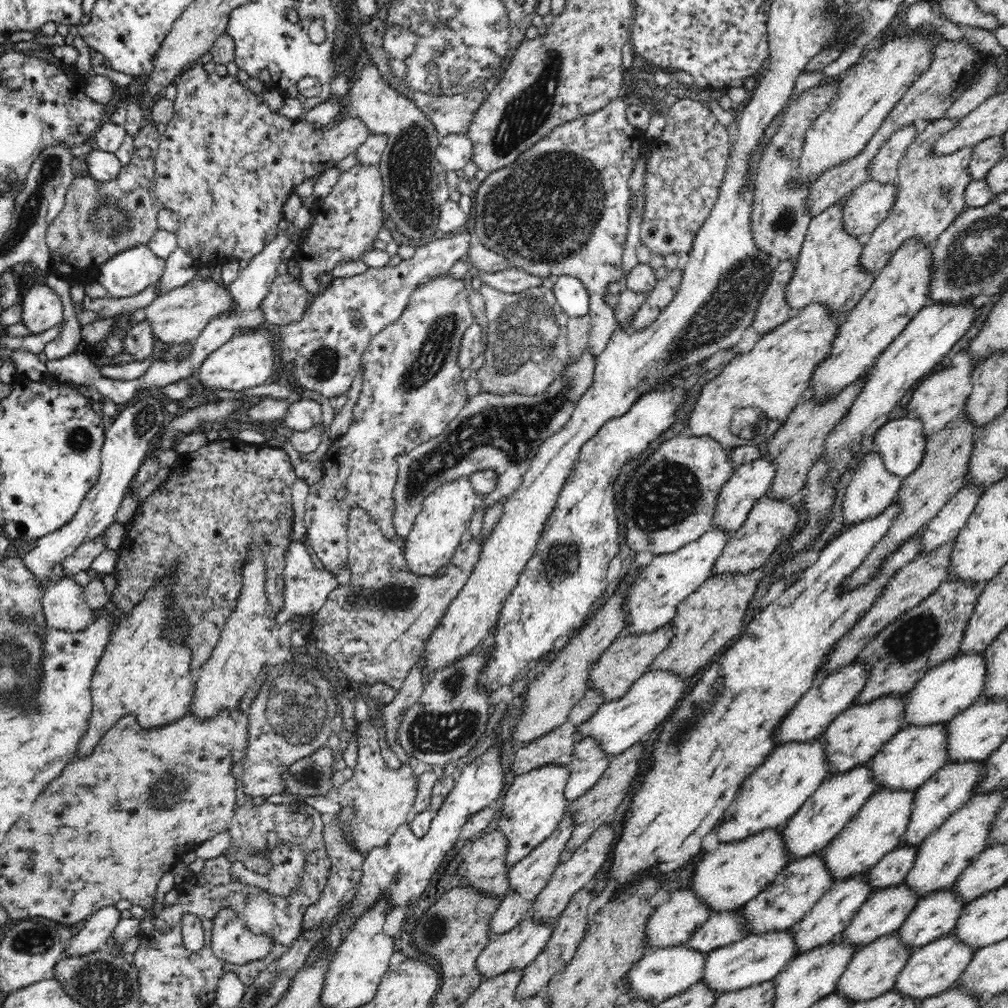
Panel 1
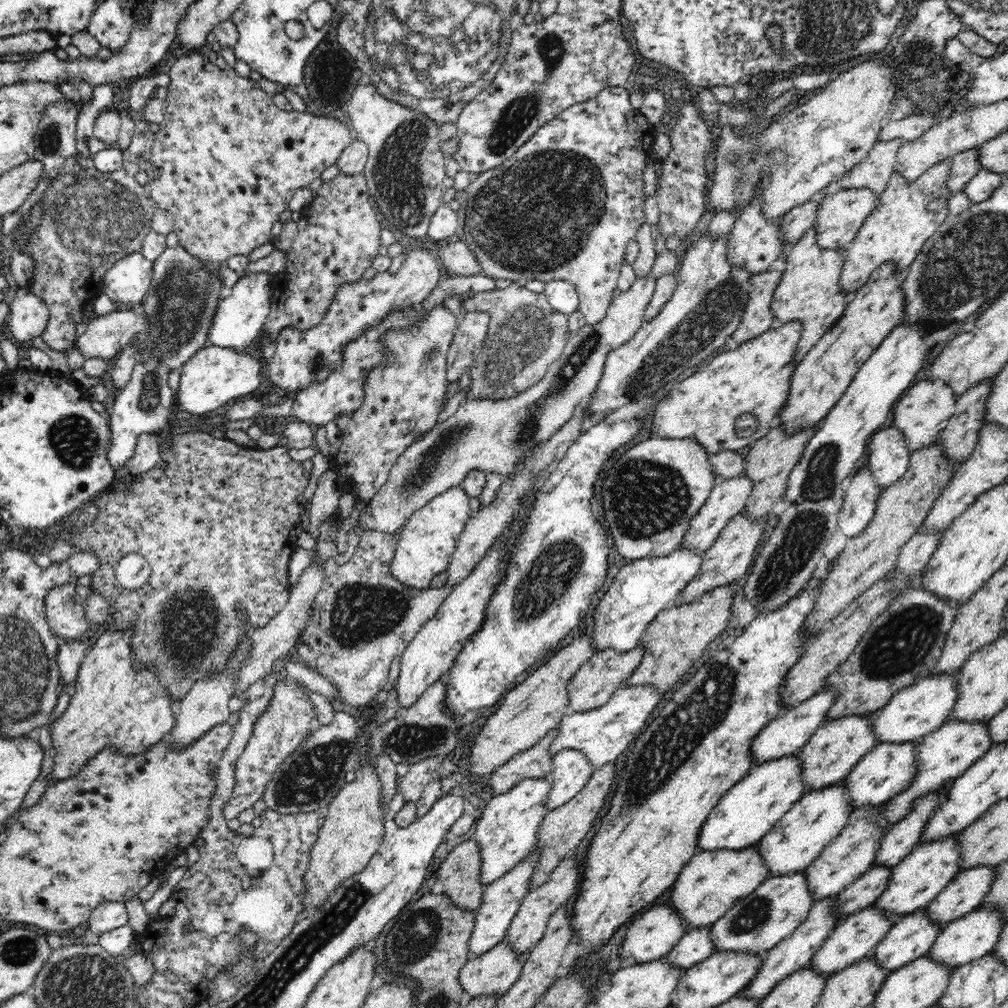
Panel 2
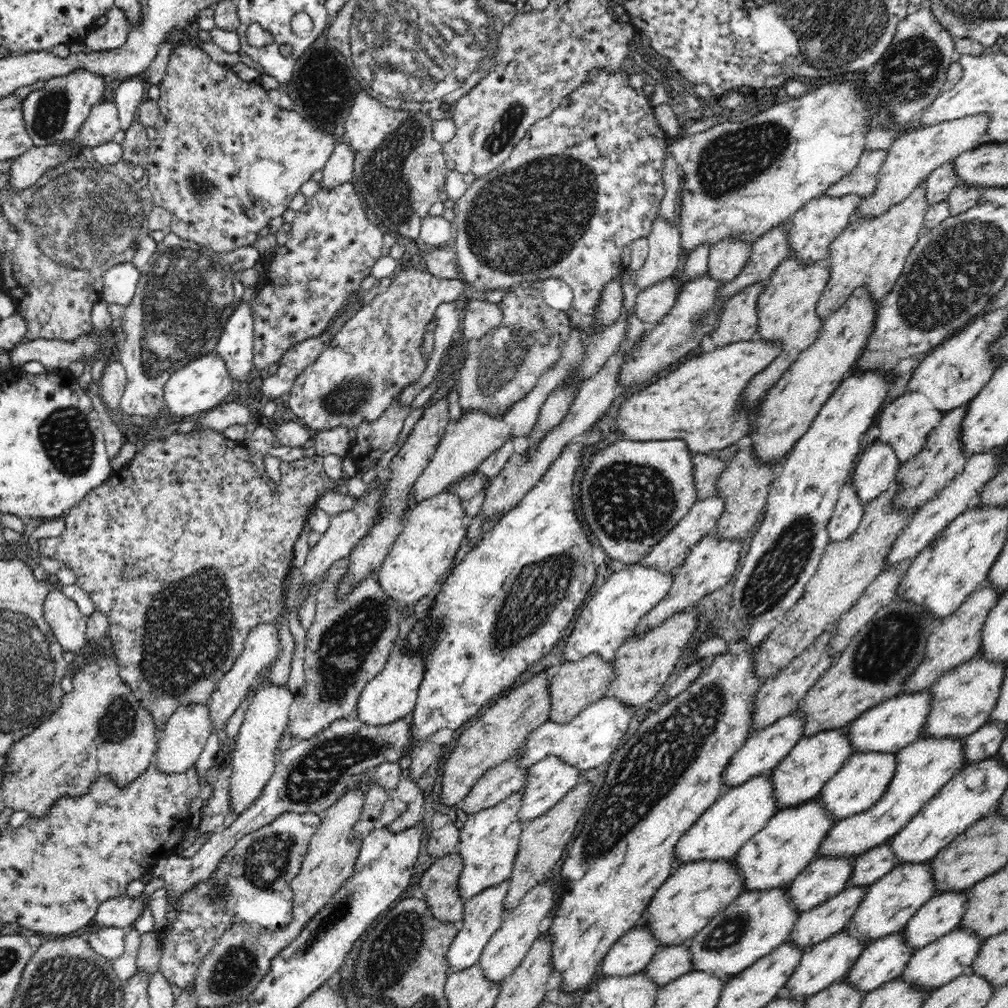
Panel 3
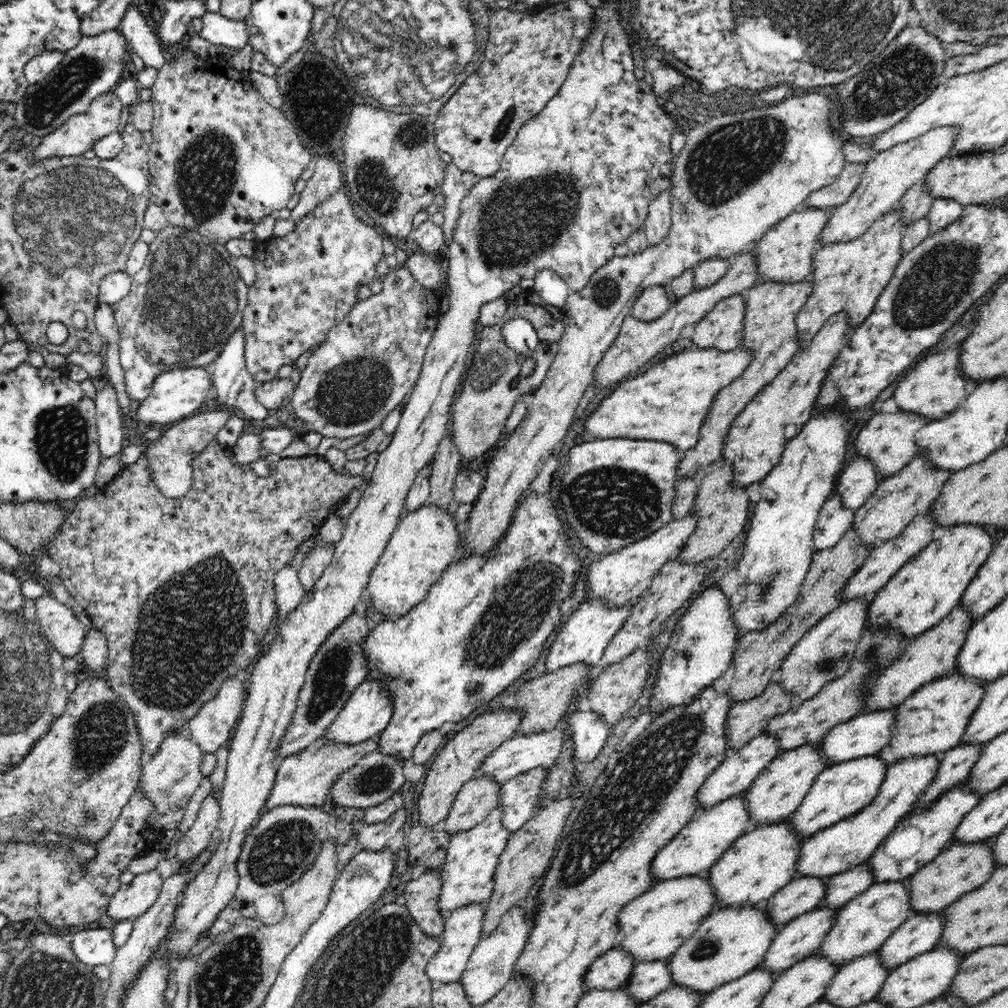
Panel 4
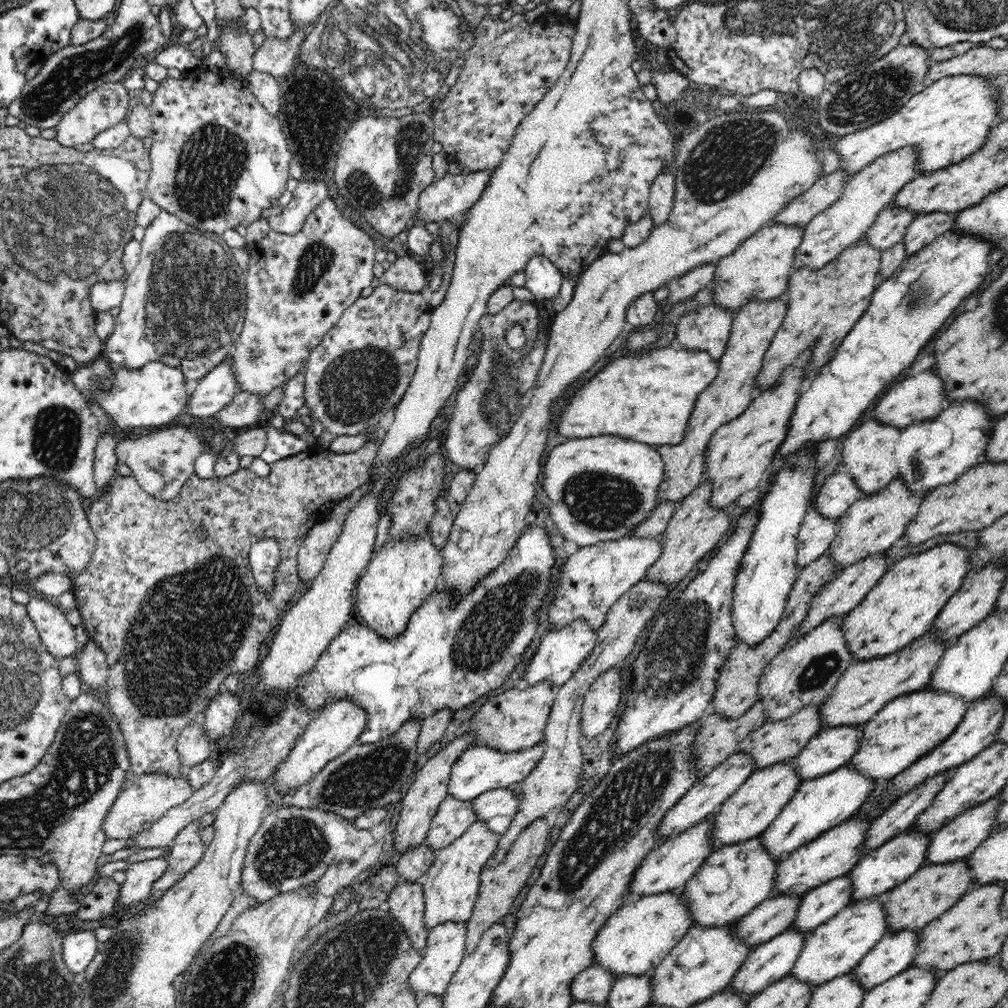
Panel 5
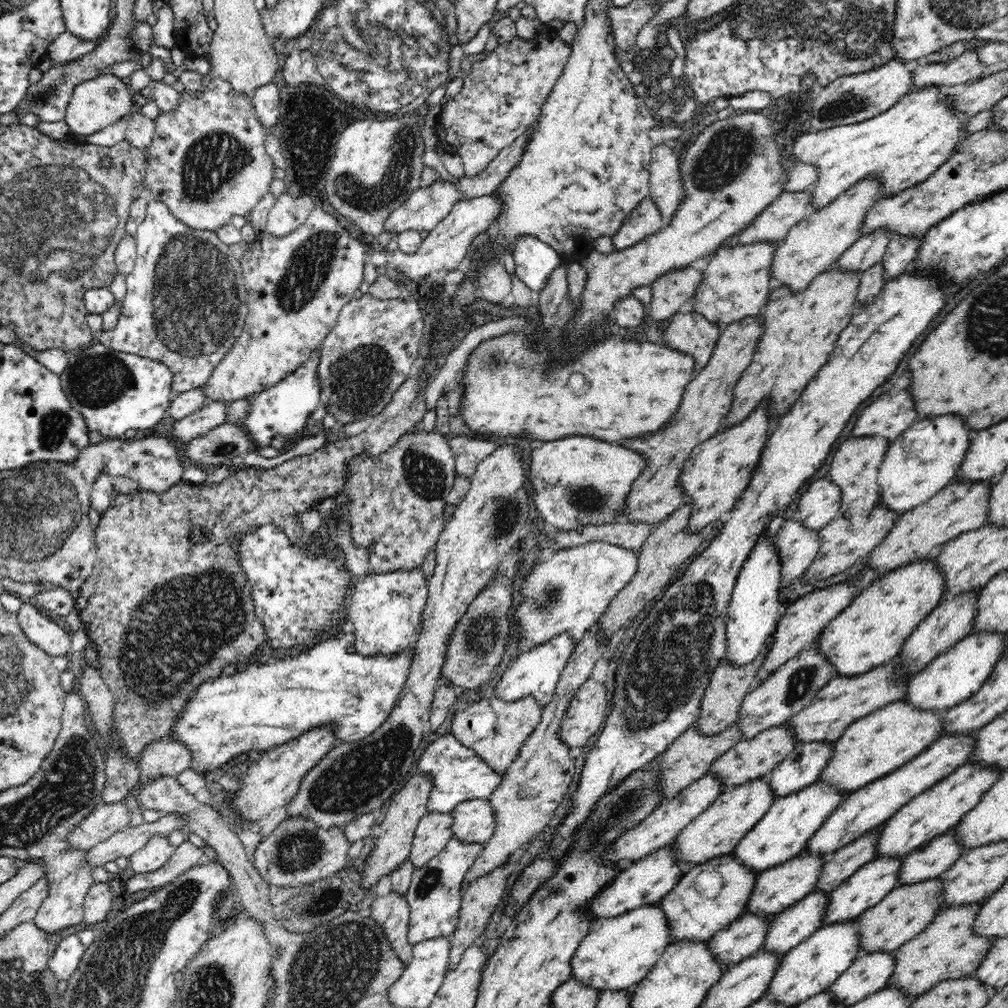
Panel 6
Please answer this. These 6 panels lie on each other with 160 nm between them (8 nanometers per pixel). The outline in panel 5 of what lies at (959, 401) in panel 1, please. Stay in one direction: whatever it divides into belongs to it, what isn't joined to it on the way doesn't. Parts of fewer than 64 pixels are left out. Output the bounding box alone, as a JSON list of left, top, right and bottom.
[841,417,904,495]

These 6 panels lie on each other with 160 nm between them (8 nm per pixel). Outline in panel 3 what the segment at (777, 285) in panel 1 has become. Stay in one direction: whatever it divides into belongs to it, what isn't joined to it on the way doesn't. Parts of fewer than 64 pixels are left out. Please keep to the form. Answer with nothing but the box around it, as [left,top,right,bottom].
[711,282,766,347]

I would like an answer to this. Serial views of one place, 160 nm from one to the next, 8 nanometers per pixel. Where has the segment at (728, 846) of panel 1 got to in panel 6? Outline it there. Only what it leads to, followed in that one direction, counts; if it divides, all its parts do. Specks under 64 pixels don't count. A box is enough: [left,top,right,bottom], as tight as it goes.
[572,903,671,992]

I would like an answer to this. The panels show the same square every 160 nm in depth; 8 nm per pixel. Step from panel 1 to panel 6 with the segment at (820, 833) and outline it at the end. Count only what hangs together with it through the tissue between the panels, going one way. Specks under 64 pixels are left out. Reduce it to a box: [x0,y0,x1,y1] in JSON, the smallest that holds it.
[659,853,758,940]

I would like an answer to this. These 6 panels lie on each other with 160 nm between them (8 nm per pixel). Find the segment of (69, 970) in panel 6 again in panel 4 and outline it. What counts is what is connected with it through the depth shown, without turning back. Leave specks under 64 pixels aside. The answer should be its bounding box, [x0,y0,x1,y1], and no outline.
[72,928,117,967]

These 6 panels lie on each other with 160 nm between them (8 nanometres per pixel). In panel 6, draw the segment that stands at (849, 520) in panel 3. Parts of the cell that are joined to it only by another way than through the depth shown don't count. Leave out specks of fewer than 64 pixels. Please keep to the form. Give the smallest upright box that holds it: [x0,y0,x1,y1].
[775,519,822,585]

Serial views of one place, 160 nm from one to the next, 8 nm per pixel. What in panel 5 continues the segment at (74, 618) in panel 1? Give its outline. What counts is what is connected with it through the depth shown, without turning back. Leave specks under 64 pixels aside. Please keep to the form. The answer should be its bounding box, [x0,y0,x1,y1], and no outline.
[26,596,77,658]

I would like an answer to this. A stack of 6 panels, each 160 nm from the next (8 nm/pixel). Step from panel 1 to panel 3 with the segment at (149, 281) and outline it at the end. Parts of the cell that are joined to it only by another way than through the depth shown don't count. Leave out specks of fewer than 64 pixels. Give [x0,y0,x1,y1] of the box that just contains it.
[101,259,142,308]

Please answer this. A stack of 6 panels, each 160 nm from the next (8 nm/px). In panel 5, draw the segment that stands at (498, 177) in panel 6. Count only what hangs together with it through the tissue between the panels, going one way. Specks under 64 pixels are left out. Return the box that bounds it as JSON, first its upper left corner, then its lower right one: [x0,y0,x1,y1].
[414,170,492,224]

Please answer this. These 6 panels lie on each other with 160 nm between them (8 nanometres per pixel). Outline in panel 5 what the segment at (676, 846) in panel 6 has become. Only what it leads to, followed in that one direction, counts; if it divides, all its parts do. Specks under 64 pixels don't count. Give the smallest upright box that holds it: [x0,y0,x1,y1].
[713,760,804,846]

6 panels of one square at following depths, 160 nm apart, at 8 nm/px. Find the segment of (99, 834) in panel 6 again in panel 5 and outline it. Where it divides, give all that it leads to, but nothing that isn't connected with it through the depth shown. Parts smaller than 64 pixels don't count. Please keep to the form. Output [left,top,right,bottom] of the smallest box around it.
[102,769,195,838]

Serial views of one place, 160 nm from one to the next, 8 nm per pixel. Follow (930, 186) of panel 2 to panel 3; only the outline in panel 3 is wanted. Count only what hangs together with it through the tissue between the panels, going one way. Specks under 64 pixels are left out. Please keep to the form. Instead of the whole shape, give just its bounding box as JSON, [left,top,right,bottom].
[816,180,929,318]

